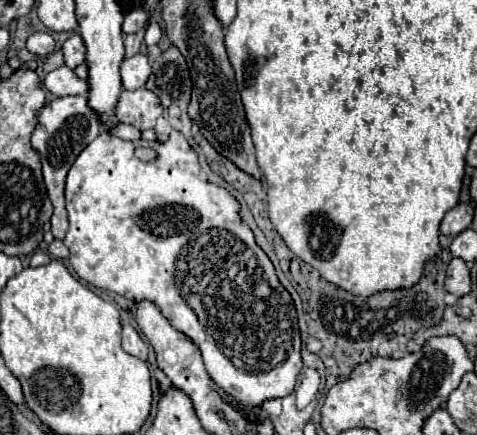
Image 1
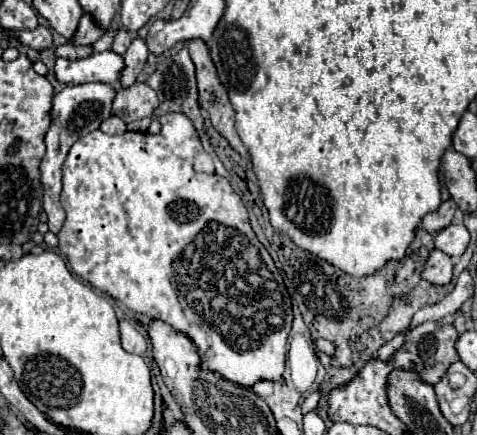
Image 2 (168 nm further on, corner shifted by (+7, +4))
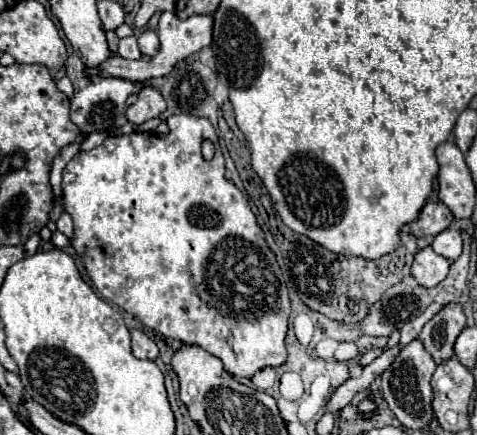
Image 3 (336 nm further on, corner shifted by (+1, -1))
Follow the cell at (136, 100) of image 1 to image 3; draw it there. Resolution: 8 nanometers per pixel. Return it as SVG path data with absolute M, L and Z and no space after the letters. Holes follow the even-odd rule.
M144 87L142 93L138 95L138 101L126 109L126 117L130 123L142 125L144 121L158 117L164 111L166 111L166 101L162 99L162 95L152 87Z

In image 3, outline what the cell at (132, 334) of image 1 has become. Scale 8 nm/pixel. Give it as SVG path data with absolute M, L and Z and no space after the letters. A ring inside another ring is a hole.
M134 329L130 335L132 335L132 353L138 359L156 359L158 357L158 347L146 333L142 333L140 329Z

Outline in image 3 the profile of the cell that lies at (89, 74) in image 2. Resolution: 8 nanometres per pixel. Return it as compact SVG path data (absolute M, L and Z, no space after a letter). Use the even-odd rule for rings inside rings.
M164 11L160 15L160 25L158 25L158 35L160 35L160 49L154 57L150 59L138 59L138 61L128 61L118 55L110 57L106 63L102 63L98 69L86 69L88 75L102 75L102 77L120 77L128 81L148 81L154 77L164 77L168 75L174 65L194 53L198 53L202 47L208 47L212 43L212 15L194 15L190 19L178 19L174 11Z

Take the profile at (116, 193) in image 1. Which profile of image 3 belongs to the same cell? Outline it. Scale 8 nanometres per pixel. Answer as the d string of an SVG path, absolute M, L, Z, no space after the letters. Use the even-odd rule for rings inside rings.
M172 115L168 117L168 127L170 133L166 137L158 137L156 133L142 133L134 131L130 135L116 135L116 137L106 137L102 145L94 147L92 151L82 151L78 153L64 169L64 181L62 181L62 199L64 199L64 209L74 221L74 239L70 241L76 253L82 257L84 267L94 281L96 289L100 295L112 303L116 303L120 309L128 311L136 319L140 319L146 327L160 331L166 337L178 339L186 345L198 345L210 355L216 355L222 359L224 367L228 373L234 377L252 377L256 371L264 367L278 367L286 361L286 347L284 347L284 337L288 331L288 315L290 315L290 297L288 289L284 283L284 277L280 273L280 267L276 263L274 253L266 245L264 231L260 225L254 221L254 213L242 195L242 191L224 177L224 161L222 161L222 151L218 147L218 137L212 127L212 123L204 117L194 117L194 115ZM202 139L210 139L216 145L216 155L206 161L202 157Z

